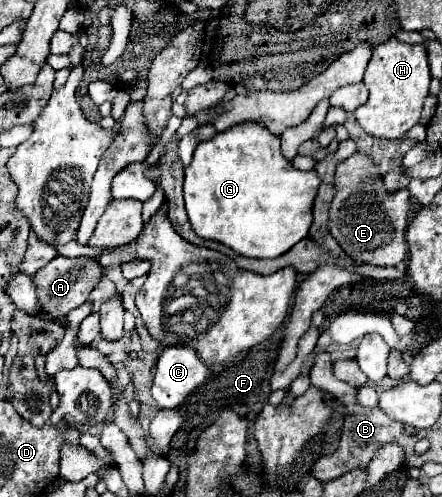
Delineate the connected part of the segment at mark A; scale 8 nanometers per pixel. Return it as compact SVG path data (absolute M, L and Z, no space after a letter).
M58 255L46 267L42 267L34 275L34 279L36 279L36 285L40 287L40 303L44 303L44 311L48 311L50 319L58 319L58 317L68 315L70 309L82 305L88 299L92 289L102 279L102 267L98 259L92 259L92 257L70 259L70 257Z

